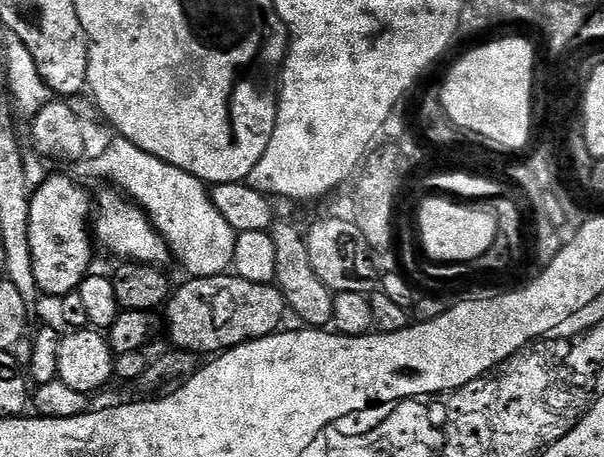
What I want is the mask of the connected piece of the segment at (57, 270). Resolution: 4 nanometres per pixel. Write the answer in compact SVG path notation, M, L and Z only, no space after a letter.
M66 175L60 177L46 176L37 189L32 190L30 205L30 249L31 263L34 267L35 282L40 292L47 298L60 299L69 293L77 292L84 277L90 276L89 260L93 257L91 243L91 195L84 184L73 181Z

